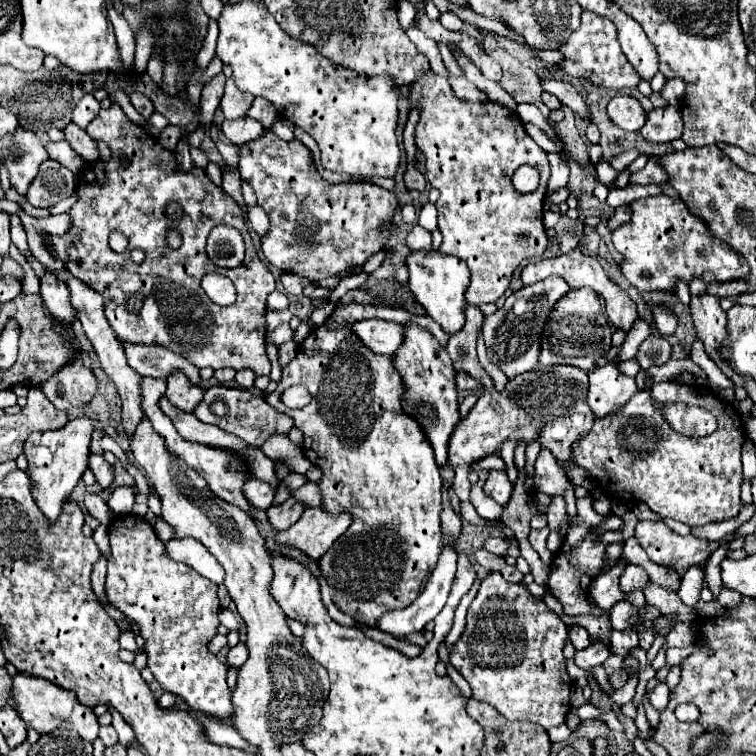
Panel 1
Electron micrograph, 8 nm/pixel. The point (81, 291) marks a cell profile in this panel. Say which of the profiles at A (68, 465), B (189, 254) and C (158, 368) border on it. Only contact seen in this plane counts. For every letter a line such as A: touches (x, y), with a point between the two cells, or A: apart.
A: apart
B: touches (103, 302)
C: touches (129, 362)

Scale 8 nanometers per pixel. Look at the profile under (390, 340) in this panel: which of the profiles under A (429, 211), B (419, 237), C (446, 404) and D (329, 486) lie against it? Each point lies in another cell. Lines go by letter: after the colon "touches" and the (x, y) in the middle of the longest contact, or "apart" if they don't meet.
A: apart
B: apart
C: touches (402, 342)
D: touches (366, 345)

